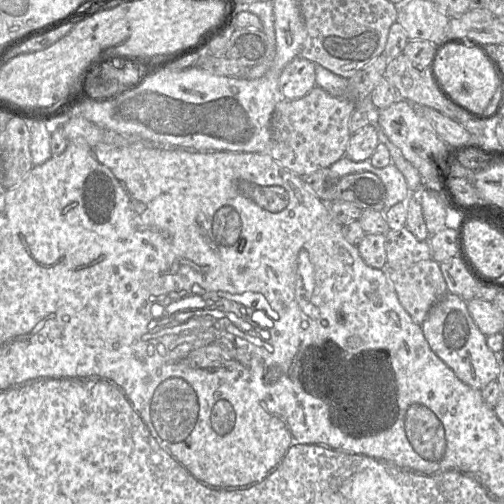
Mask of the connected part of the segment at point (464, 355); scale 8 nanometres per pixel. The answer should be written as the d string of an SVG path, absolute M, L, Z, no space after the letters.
M447 293L429 310L422 323L423 334L434 353L465 384L481 390L499 374L498 355L487 345L486 338L467 307L467 302L456 294Z

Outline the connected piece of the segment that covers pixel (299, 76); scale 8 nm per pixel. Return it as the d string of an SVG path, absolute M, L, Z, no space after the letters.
M300 55L290 61L279 77L282 98L294 100L309 93L316 86L315 67L314 62Z

